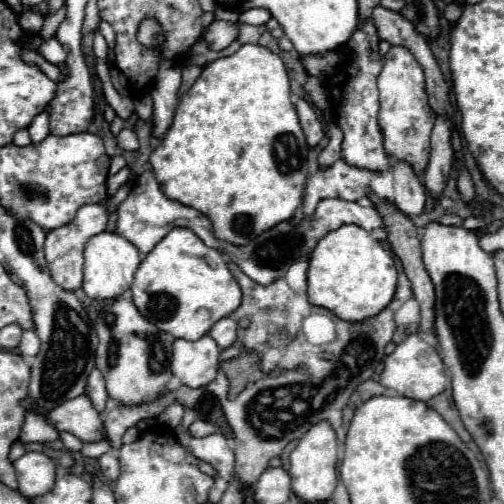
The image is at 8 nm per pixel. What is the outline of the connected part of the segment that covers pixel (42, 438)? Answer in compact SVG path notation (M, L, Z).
M26 414L22 432L20 432L20 440L22 442L52 442L58 438L58 432L48 426L46 418L42 414Z

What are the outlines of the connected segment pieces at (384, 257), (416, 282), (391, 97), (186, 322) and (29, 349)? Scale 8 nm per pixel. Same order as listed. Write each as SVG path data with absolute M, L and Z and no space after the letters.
M356 224L328 232L312 252L308 266L308 298L314 306L334 312L340 320L362 322L384 310L396 292L396 264L392 254Z
M382 200L382 202L374 204L374 208L378 210L378 214L380 214L382 220L384 220L386 240L390 242L392 252L400 258L400 262L402 262L402 266L404 266L404 272L406 272L408 280L412 282L412 292L414 292L414 298L418 300L420 312L422 312L420 328L422 328L424 332L434 334L434 300L436 300L436 296L434 296L434 284L432 284L432 280L430 280L430 276L428 276L428 272L426 272L426 268L424 268L424 264L422 264L422 252L420 252L418 230L416 230L416 226L412 224L412 220L410 220L406 214L398 212L398 208L396 208L392 202Z
M392 46L384 58L386 62L378 76L378 124L382 128L386 154L394 160L406 160L406 164L410 164L418 176L424 176L424 170L430 160L430 132L434 126L434 110L428 104L424 72L416 58L402 46Z
M172 228L170 234L156 244L138 266L130 290L138 312L142 312L146 320L174 338L184 340L202 338L242 302L242 290L222 260L222 254L208 248L188 228Z
M24 330L22 340L20 340L20 346L18 346L20 354L22 356L36 356L38 354L38 348L40 348L40 340L38 340L36 332L34 330Z

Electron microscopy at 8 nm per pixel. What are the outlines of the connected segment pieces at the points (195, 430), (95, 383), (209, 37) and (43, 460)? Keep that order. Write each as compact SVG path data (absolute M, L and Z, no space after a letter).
M194 420L194 422L192 422L192 426L188 428L188 432L190 432L190 436L198 436L198 438L202 438L202 436L210 436L210 434L218 432L218 428L216 428L214 424L210 424L210 422Z
M92 370L88 382L86 382L86 394L90 396L94 408L98 412L102 412L106 408L106 400L108 400L108 394L106 394L106 384L104 384L104 378L100 374L100 370Z
M214 20L214 22L210 24L210 28L206 30L204 40L210 42L208 46L210 46L214 52L220 52L220 50L224 50L226 46L230 46L230 42L236 40L236 36L238 36L238 24Z
M26 452L22 458L14 462L18 490L26 498L36 498L54 486L56 480L56 464L42 452Z

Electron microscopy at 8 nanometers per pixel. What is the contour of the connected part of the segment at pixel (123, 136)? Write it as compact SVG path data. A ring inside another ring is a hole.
M122 128L122 132L116 136L116 140L122 150L128 150L128 152L138 150L138 138L136 138L134 130L130 130L130 128Z

